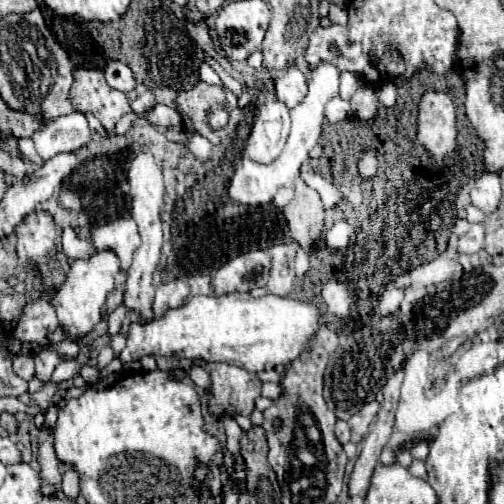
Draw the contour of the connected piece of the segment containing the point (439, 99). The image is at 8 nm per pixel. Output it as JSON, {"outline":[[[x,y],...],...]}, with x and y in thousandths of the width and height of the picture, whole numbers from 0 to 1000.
{"outline":[[[847,183],[831,202],[827,274],[863,317],[875,317],[903,298],[903,214],[891,206],[895,198],[879,183]]]}

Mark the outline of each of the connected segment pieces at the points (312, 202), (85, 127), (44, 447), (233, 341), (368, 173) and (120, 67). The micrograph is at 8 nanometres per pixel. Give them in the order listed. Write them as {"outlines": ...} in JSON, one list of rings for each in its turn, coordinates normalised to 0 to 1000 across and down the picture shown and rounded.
{"outlines":[[[[589,357],[585,393],[562,413],[562,421],[581,476],[597,488],[617,488],[629,480],[645,437],[645,413],[629,377],[613,373],[601,357]]],[[[161,222],[101,238],[85,258],[65,266],[69,294],[85,317],[97,317],[117,302],[157,298],[177,278],[177,246]]],[[[81,849],[81,881],[77,881],[77,921],[81,921],[81,948],[85,948],[85,980],[105,980],[121,964],[121,933],[117,913],[105,893],[105,865]]],[[[442,583],[442,587],[383,587],[359,611],[335,615],[323,631],[300,639],[268,639],[256,647],[248,698],[236,702],[236,714],[264,718],[284,706],[343,706],[343,710],[375,710],[375,714],[407,714],[407,718],[446,718],[494,738],[538,734],[554,722],[573,722],[593,710],[597,698],[613,694],[613,675],[637,651],[637,611],[617,599],[597,599],[581,591],[558,587],[518,587],[502,591],[498,583]]],[[[732,294],[732,298],[716,302],[708,333],[712,333],[716,353],[724,353],[724,357],[744,353],[748,341],[752,341],[752,302],[744,294]]],[[[216,123],[212,135],[208,135],[208,155],[212,155],[212,167],[228,179],[240,179],[240,183],[260,183],[272,175],[272,159],[268,159],[268,147],[260,143],[260,135],[244,123]]]]}

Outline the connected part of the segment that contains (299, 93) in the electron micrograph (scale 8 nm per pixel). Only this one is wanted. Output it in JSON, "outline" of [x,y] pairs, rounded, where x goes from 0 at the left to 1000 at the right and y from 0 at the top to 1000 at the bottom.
{"outline":[[[573,131],[550,159],[550,194],[562,198],[573,214],[581,214],[589,202],[597,202],[605,183],[609,183],[605,147],[593,143],[589,131]]]}

